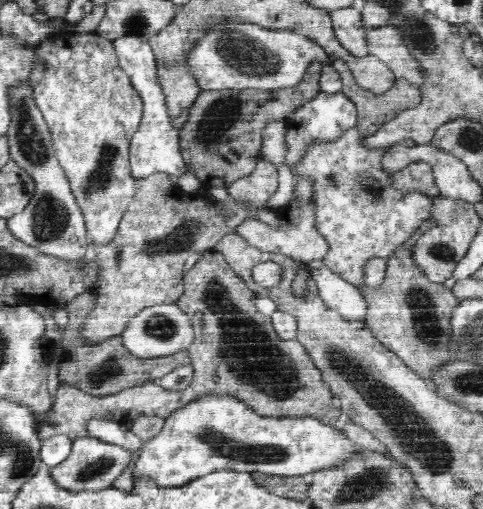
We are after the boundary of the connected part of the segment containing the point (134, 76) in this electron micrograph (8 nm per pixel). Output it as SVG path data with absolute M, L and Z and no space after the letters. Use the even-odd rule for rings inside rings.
M130 34L122 36L113 41L116 55L120 67L130 78L134 89L140 93L143 103L143 116L139 123L139 128L131 137L129 147L129 162L132 175L137 178L145 178L156 172L178 177L188 170L182 154L180 153L179 129L172 126L172 119L168 114L166 98L158 80L158 68L156 68L156 58L148 43L148 40Z

